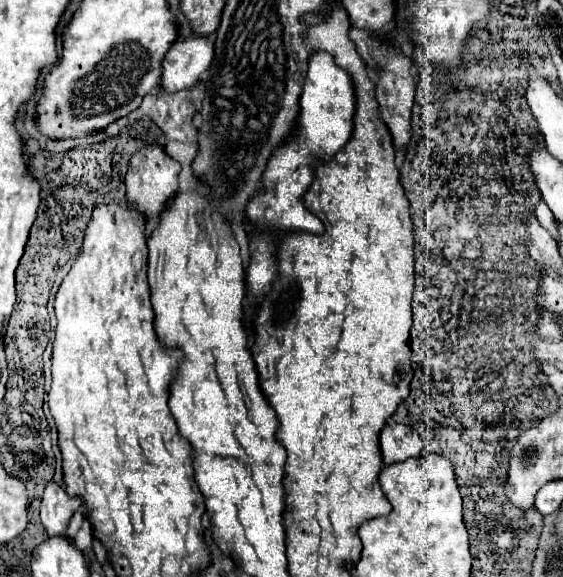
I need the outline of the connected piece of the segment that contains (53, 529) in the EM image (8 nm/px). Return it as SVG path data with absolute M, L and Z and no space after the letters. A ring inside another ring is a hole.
M49 482L41 498L41 524L47 536L61 536L67 530L71 516L81 508L77 498L67 496L63 486Z

